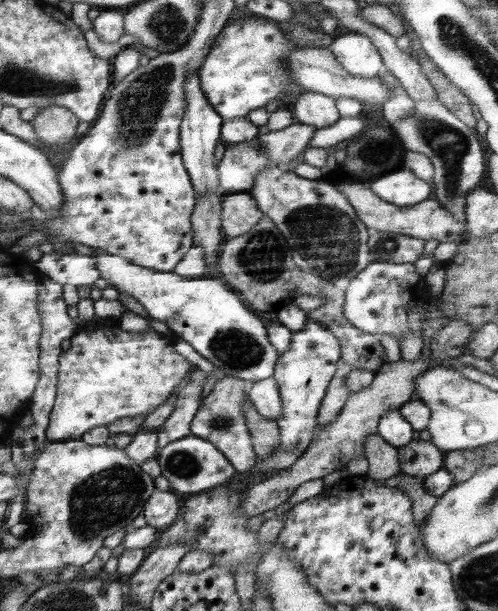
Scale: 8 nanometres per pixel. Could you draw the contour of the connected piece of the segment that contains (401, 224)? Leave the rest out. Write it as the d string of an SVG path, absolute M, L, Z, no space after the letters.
M341 182L335 188L339 188L339 192L343 192L347 201L351 204L351 209L359 221L369 231L381 231L399 233L410 237L419 237L421 240L437 240L441 244L454 245L463 239L462 234L466 232L466 223L459 223L451 213L439 206L439 202L433 201L431 198L423 200L423 203L413 206L403 206L399 208L393 204L387 204L373 190L369 190L365 184L359 182Z

